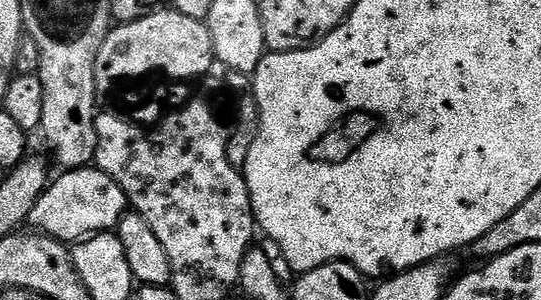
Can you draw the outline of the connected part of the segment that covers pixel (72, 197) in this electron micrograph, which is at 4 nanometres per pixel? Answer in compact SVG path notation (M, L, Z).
M97 167L67 169L59 174L47 184L36 207L32 207L30 212L29 224L37 232L63 243L77 243L96 233L117 230L128 212L128 202L116 179Z

